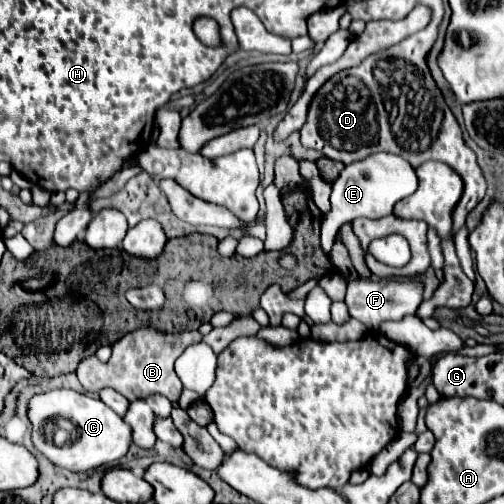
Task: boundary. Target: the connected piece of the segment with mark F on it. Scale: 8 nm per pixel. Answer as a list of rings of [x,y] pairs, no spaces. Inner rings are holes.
[[[351,279],[347,283],[345,303],[351,317],[359,319],[369,331],[377,331],[379,323],[393,319],[399,321],[407,315],[417,315],[419,305],[423,303],[423,281],[421,279]]]

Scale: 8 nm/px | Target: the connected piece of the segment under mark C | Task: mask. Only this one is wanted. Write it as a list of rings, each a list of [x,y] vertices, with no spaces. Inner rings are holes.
[[[55,389],[35,395],[29,401],[29,419],[33,423],[35,447],[55,465],[69,471],[89,471],[121,459],[131,447],[131,429],[101,399],[71,391]]]

